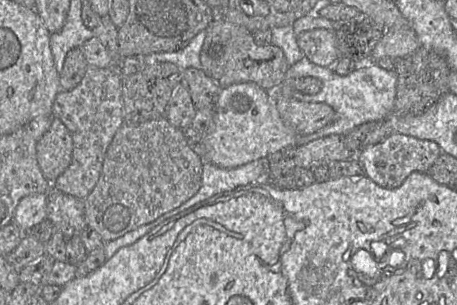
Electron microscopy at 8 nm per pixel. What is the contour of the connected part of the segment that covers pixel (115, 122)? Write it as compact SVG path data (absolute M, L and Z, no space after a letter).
M88 65L75 88L70 91L59 90L52 105L52 118L59 119L65 125L73 143L71 162L52 187L84 200L98 182L106 151L123 125L122 77L115 68Z

